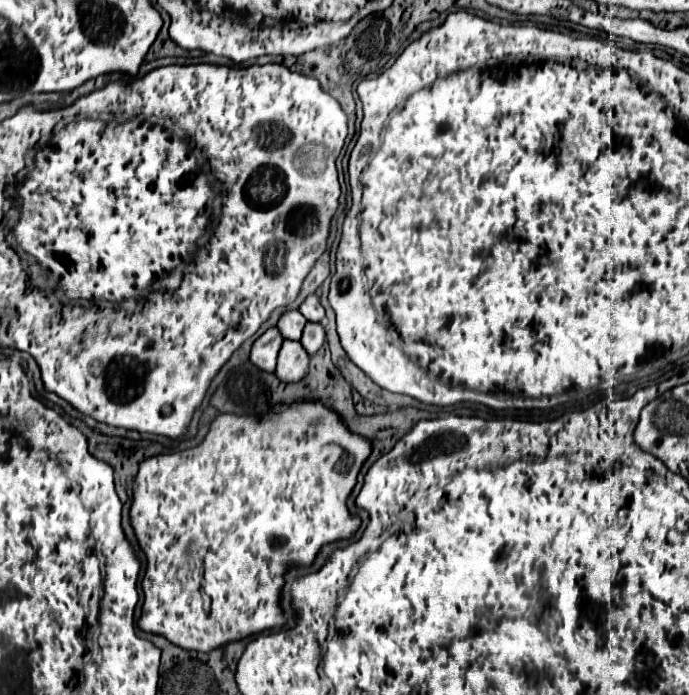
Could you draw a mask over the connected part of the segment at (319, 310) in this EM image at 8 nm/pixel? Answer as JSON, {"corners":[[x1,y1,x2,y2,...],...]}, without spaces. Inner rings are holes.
{"corners":[[308,295,308,297,300,303,298,311,300,311,308,321,320,321,320,319,324,319,324,307,320,305,320,301,318,301,316,295]]}

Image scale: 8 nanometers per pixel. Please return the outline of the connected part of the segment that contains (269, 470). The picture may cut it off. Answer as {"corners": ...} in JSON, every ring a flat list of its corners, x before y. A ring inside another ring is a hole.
{"corners":[[294,401,290,405,278,403,270,405,268,411,260,417,254,415,236,415,236,413,222,413,218,415,204,441,192,449,180,451,180,453,164,453,144,459,138,465,136,475,136,487,132,493,132,507,130,507,130,523,134,527,134,533,138,535,138,545,146,555,146,569,142,577,142,593,144,593,144,607,142,617,138,621,138,627,146,633,162,635,170,643,176,643,176,647,182,647,186,651,214,651,218,647,224,647,232,643,234,639,240,641,244,637,250,637,254,633,260,633,264,629,278,629,286,623,282,607,280,607,280,591,284,587,284,575,292,565,296,567,308,567,314,563,318,551,326,543,350,539,358,527,360,517,352,515,346,507,346,501,356,485,356,477,364,465,364,461,372,453,370,439,352,433,344,419,330,407,326,407,322,401]]}

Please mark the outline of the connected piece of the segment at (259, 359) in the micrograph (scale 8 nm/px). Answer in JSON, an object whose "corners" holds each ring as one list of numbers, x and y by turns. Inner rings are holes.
{"corners":[[276,327,266,329,266,331,252,343,250,361,252,361,256,367,260,367,262,371,272,373,274,367,276,367,276,355,278,355,278,351,280,351,280,343,282,343,280,331,278,331]]}

